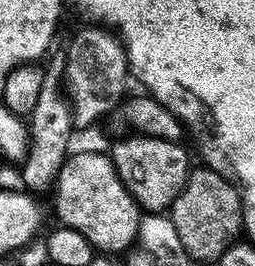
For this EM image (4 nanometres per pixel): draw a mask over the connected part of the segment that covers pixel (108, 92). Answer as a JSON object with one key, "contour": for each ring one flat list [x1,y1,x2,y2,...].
{"contour":[[86,24,83,30,74,34,70,48,65,49,66,72,64,89,74,112,75,127,90,126,101,120,105,114,123,105,126,94,126,78,131,77,130,65,126,59,126,48,117,33,98,24]]}

